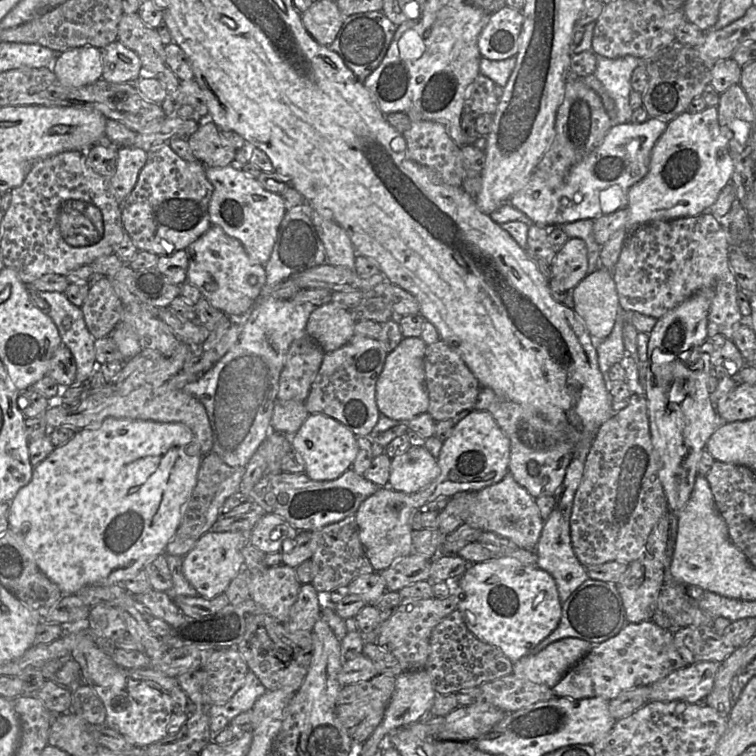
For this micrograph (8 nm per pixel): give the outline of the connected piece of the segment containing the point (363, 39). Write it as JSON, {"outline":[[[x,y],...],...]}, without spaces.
{"outline":[[[382,11],[357,13],[344,17],[341,29],[328,48],[337,53],[357,79],[363,83],[383,60],[396,30],[397,26]]]}

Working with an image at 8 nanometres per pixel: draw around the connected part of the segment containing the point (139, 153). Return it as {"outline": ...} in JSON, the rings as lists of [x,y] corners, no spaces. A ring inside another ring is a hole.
{"outline":[[[134,146],[117,147],[116,171],[109,178],[109,188],[119,204],[135,187],[146,161],[147,152],[144,149]]]}

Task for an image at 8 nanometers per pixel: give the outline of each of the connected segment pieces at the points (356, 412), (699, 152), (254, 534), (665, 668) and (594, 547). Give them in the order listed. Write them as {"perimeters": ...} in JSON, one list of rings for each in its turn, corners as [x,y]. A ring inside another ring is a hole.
{"perimeters":[[[[354,336],[339,349],[325,353],[319,372],[312,383],[304,404],[309,414],[325,414],[346,426],[355,436],[369,436],[380,416],[376,404],[376,382],[380,376],[387,353],[374,338]]],[[[717,106],[706,107],[698,113],[685,111],[668,122],[666,130],[652,148],[647,174],[628,191],[628,221],[625,227],[616,231],[601,246],[599,257],[601,267],[599,268],[609,271],[614,269],[627,237],[639,226],[651,221],[671,220],[709,212],[708,209],[717,200],[721,190],[731,182],[733,171],[734,164],[729,153],[728,140],[722,133],[718,122]]],[[[264,513],[249,534],[250,541],[264,553],[278,552],[294,541],[298,530],[273,513]]],[[[651,619],[626,623],[608,640],[592,646],[591,650],[552,688],[554,697],[584,699],[616,698],[622,691],[649,686],[670,673],[687,665],[675,648],[671,630],[663,629]]],[[[632,394],[627,407],[614,414],[599,428],[586,458],[570,517],[573,551],[584,567],[610,561],[629,564],[642,554],[653,527],[668,510],[659,479],[659,456],[651,441],[646,398]]]]}

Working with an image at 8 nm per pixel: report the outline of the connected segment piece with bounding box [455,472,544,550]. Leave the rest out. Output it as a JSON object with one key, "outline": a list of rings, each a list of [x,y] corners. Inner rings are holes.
{"outline":[[[510,472],[496,484],[478,491],[467,491],[455,495],[466,497],[468,518],[465,524],[469,524],[483,532],[494,532],[509,539],[520,548],[535,550],[541,536],[544,520],[539,515],[535,498],[516,482]]]}

